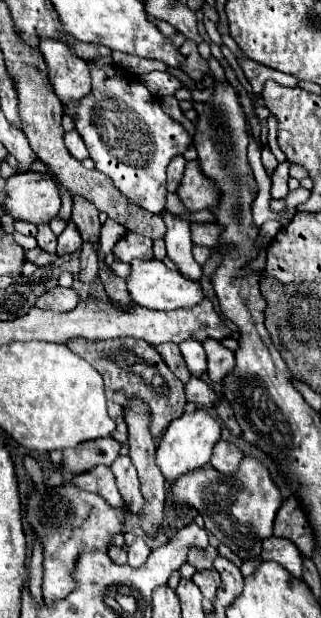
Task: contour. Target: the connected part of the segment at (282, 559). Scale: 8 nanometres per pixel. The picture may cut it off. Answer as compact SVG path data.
M267 537L263 539L263 551L261 551L263 561L277 561L283 565L291 575L301 577L303 565L301 565L301 553L293 545L293 541L283 539L283 537Z

